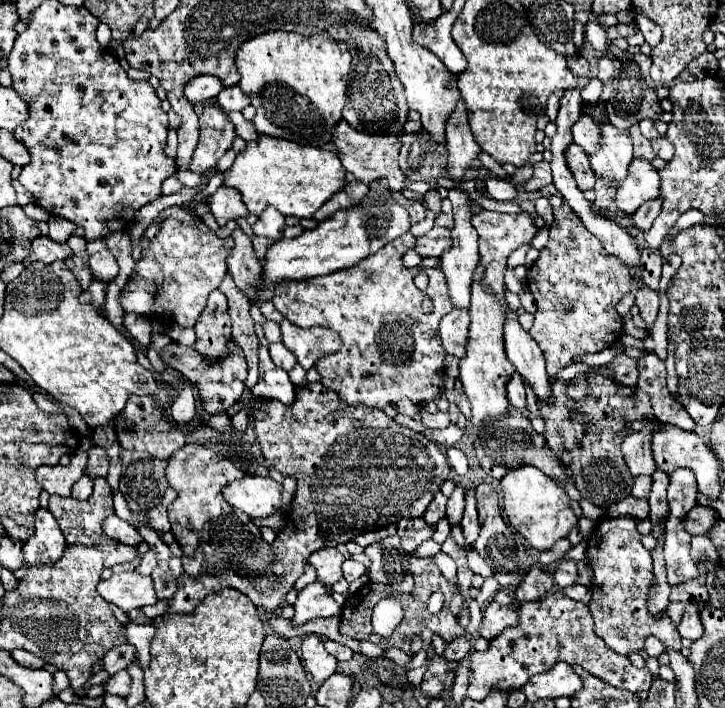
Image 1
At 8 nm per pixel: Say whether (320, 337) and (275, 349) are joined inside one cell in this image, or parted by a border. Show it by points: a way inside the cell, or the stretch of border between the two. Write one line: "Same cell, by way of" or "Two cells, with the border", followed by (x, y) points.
Two cells, with the border (281, 341), (282, 344), (284, 344), (284, 346), (286, 346), (286, 348), (290, 350), (290, 352), (294, 353), (297, 363)

